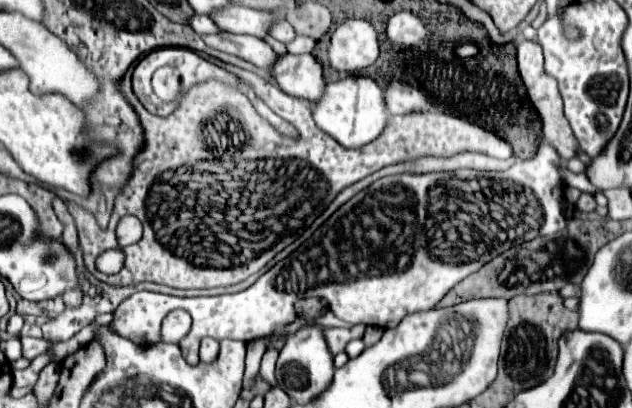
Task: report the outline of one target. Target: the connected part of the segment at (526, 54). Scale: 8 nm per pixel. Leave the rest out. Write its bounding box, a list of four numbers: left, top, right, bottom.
[516,41,578,161]

